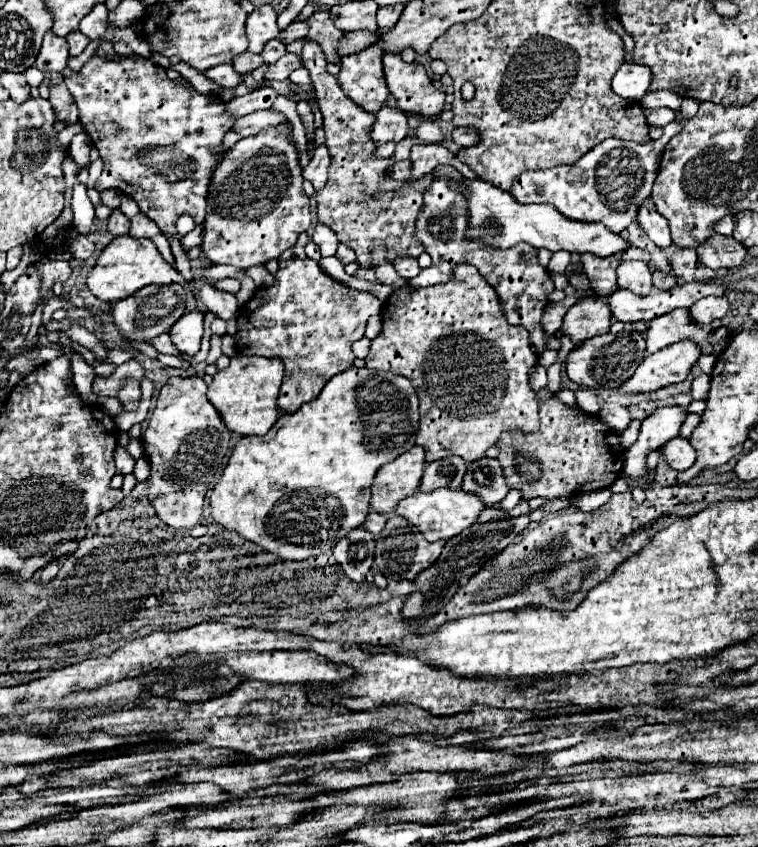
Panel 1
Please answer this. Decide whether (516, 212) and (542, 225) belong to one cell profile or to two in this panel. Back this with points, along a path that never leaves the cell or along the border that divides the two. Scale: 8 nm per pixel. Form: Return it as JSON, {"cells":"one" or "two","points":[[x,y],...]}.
{"cells":"one","points":[[531,217]]}

